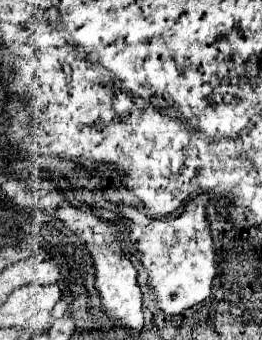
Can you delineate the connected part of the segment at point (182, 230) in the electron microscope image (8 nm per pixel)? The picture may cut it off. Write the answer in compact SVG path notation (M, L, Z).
M196 195L180 217L152 219L144 211L118 205L116 215L126 221L124 243L126 249L138 257L148 271L148 287L156 293L156 305L166 317L176 317L182 311L202 303L212 293L212 281L216 277L216 255L206 221L208 197Z

